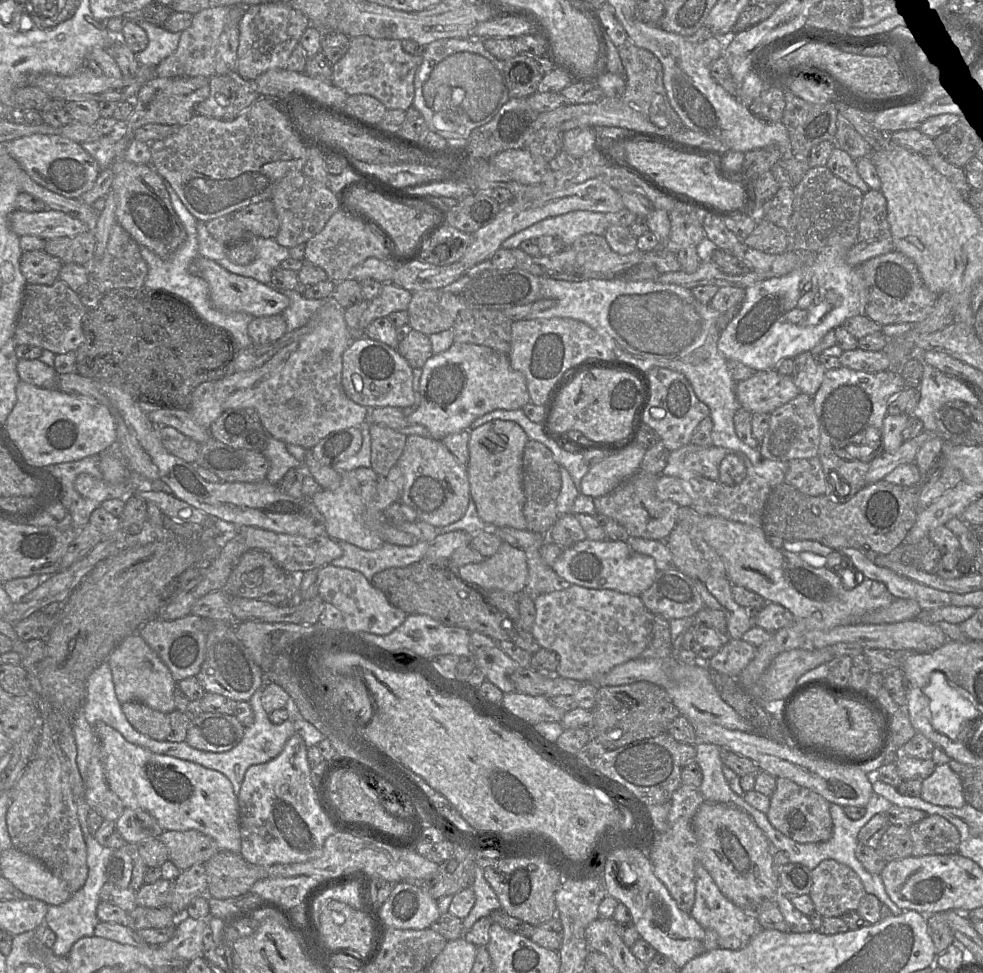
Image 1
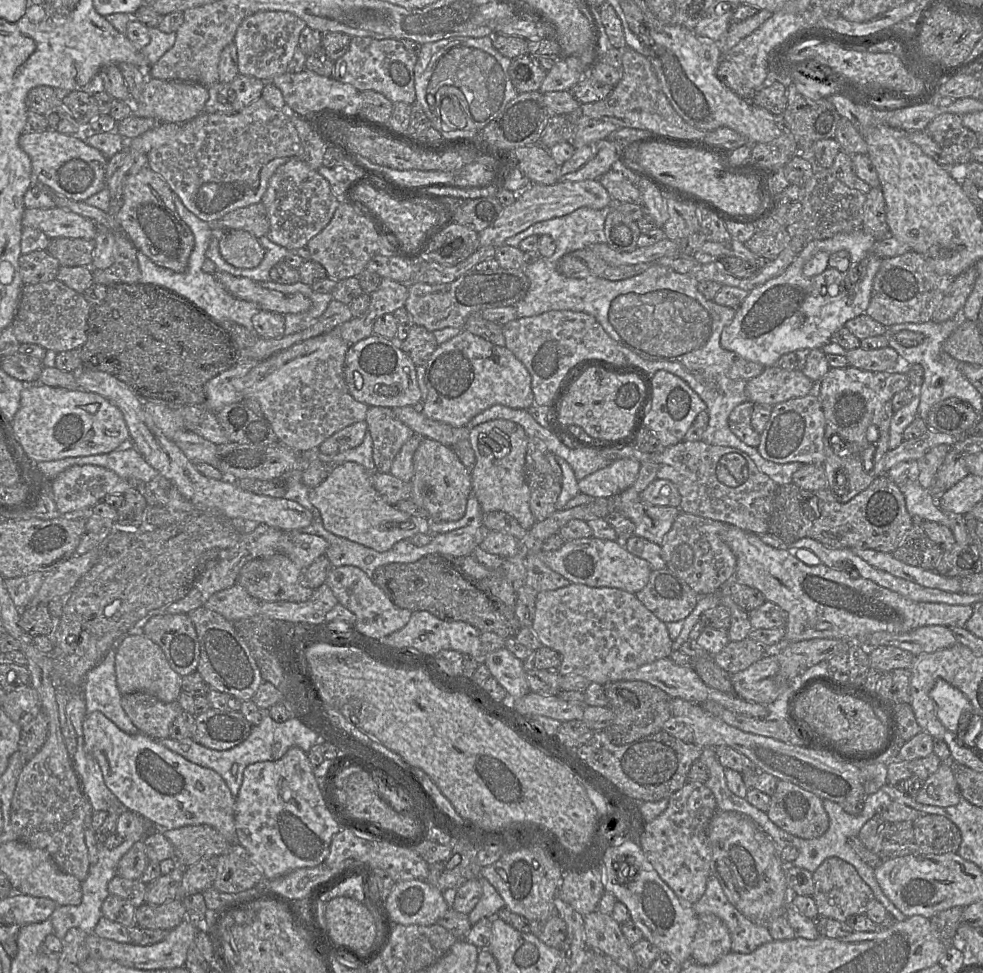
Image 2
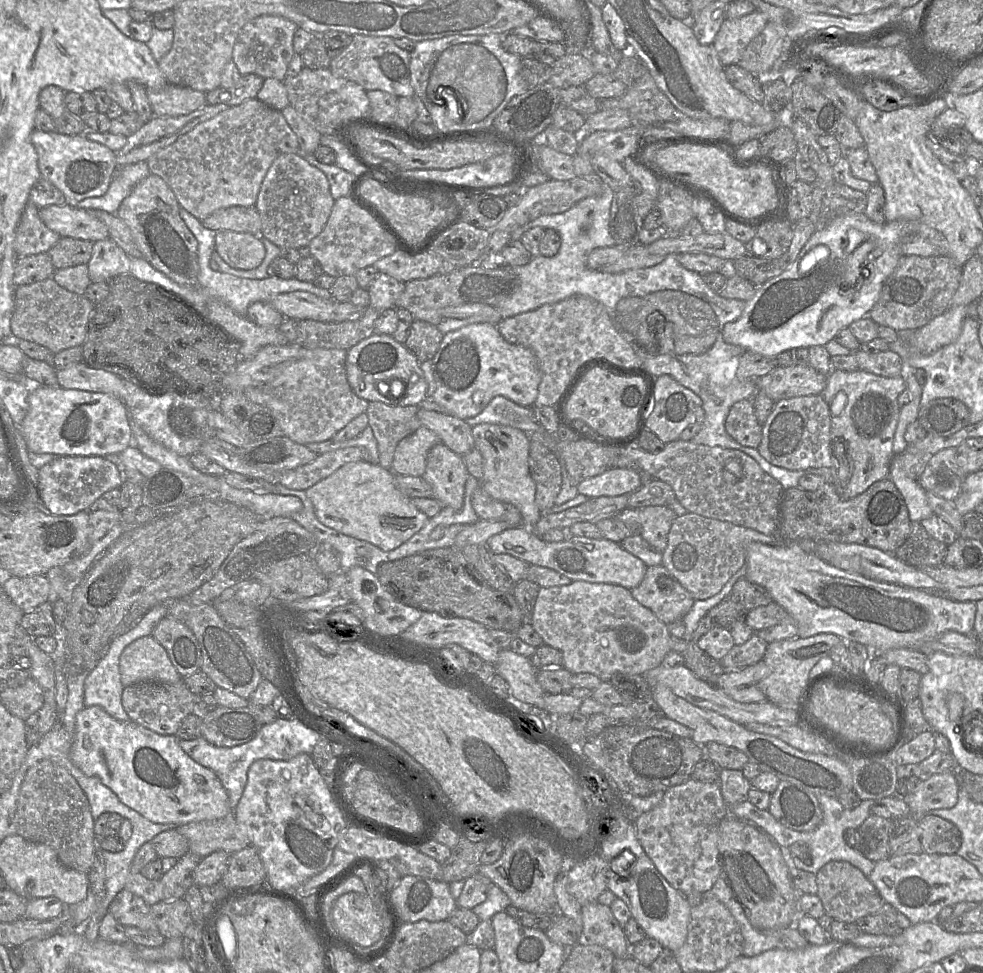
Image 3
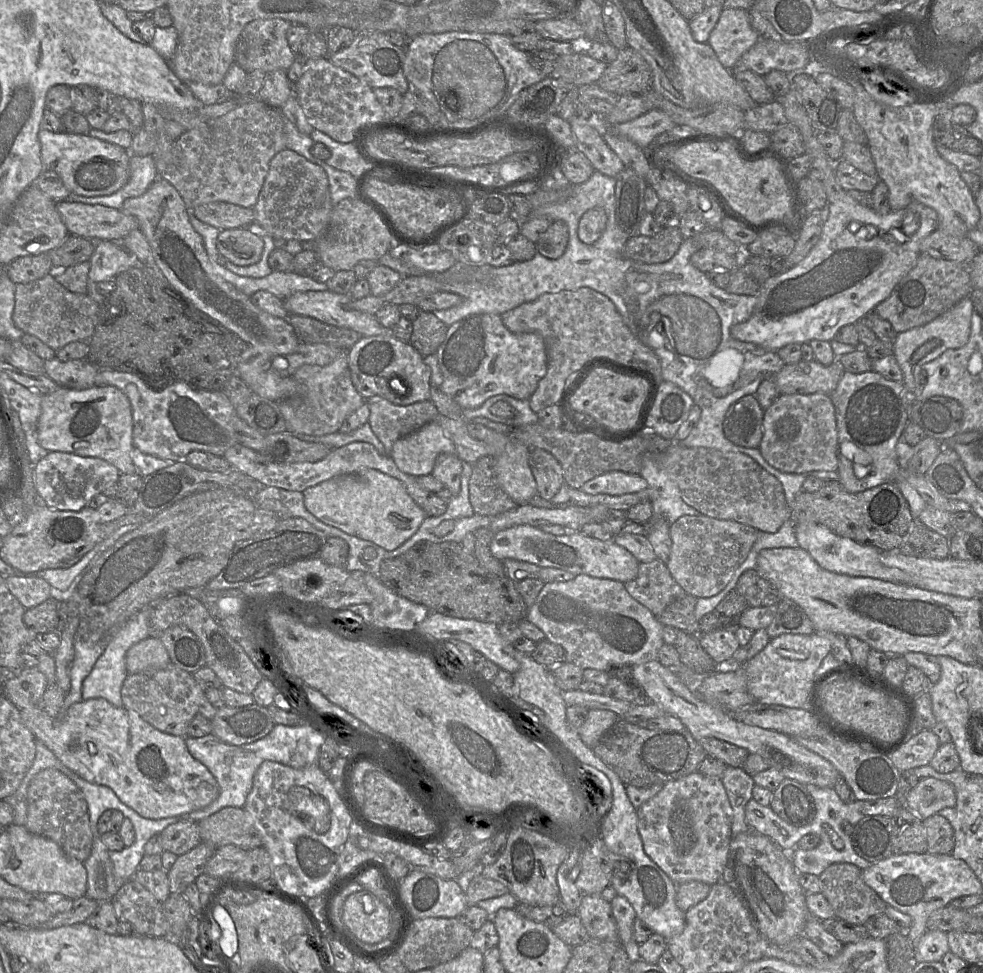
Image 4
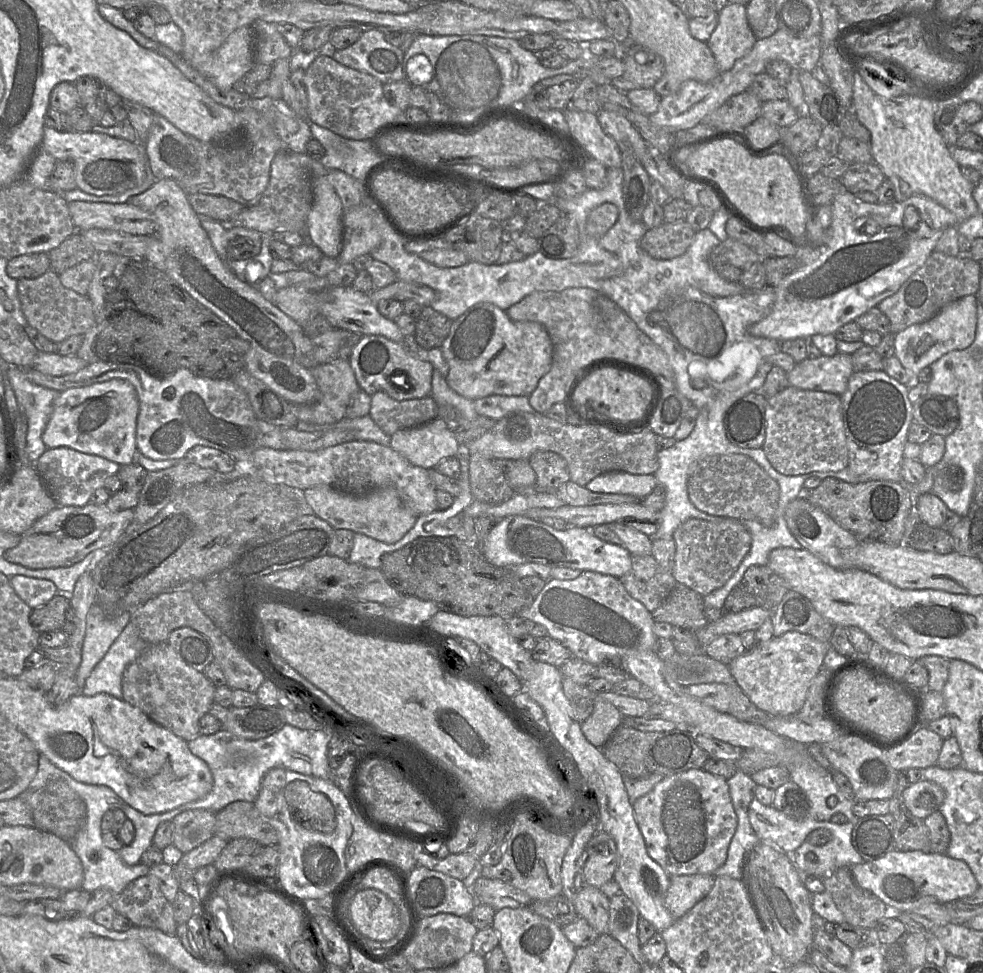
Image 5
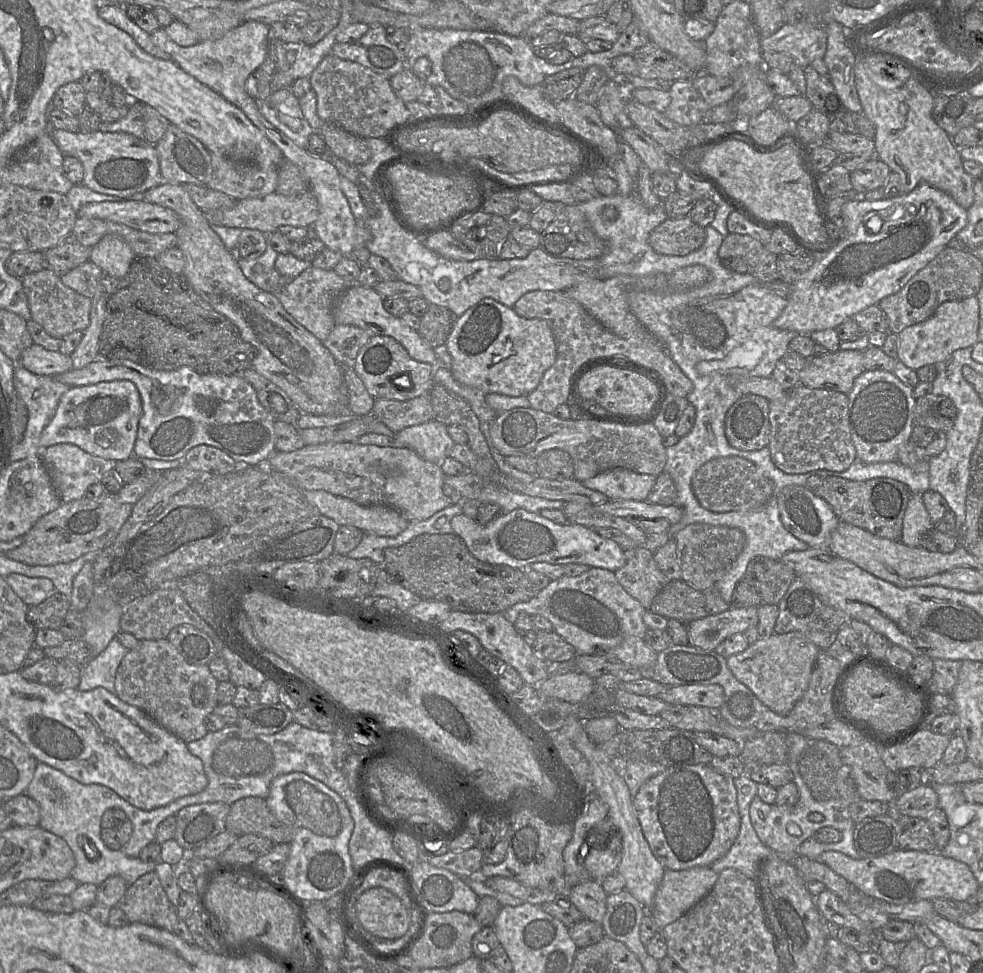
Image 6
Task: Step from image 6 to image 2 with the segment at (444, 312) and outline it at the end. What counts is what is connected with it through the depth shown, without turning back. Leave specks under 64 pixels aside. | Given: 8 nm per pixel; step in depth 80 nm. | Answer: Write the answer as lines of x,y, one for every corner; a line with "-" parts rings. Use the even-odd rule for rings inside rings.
412,325
407,338
397,343
416,367
426,366
438,347
434,333
418,325

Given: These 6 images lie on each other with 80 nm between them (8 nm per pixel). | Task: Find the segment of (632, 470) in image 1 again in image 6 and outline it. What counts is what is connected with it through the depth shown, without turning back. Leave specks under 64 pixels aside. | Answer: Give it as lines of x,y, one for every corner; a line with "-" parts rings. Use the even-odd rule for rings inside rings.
625,468
603,471
582,481
586,488
605,494
609,500
646,501
656,476
641,474

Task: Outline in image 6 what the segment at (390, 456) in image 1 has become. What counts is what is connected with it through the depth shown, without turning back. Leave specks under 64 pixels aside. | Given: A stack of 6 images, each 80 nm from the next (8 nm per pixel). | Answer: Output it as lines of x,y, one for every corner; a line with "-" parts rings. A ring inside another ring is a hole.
430,392
407,401
377,398
371,414
395,434
434,419

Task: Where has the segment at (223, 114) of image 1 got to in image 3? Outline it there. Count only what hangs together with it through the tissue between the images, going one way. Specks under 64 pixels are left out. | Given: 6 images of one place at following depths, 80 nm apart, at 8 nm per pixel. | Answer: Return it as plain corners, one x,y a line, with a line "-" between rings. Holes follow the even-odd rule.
255,74
242,75
231,88
219,87
206,93
206,104
225,104
234,107
248,99
257,97
263,86
264,78

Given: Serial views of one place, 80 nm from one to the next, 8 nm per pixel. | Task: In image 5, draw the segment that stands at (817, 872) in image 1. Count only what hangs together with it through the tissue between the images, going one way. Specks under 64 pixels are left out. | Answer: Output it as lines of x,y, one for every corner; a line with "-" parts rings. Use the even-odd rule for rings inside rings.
839,867
830,876
821,878
837,908
843,913
845,921
852,926
872,929
884,917
893,917
893,910
873,893
861,888
854,880
849,867

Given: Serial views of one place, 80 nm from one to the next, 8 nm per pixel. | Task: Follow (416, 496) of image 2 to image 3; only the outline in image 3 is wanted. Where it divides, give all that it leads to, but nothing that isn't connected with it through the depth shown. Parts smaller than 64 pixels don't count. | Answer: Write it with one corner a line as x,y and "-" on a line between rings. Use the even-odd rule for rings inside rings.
438,443
427,454
425,472
421,477
431,486
432,498
437,500
442,508
450,507
459,511
463,507
465,485
469,475
462,456
443,443

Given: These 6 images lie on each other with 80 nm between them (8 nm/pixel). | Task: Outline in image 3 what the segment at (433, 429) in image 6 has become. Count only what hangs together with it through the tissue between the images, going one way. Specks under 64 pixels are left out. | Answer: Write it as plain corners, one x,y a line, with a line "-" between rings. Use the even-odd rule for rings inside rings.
421,426
397,445
392,471
396,475
421,477
425,472
427,454
438,443
441,443
439,437
430,429

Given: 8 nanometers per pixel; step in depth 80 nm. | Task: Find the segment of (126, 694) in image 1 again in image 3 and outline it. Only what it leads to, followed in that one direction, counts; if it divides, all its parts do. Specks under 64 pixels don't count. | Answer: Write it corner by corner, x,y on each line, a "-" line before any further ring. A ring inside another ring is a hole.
152,636
138,638
123,650
119,671
124,687
146,681
174,684
183,679

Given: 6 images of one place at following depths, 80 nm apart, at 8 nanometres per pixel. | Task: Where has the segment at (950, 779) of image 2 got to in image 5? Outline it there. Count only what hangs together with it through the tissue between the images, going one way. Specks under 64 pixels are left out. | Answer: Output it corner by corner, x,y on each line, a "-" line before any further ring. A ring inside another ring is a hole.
926,779
911,784
901,795
908,810
922,820
938,810
945,799
944,789

